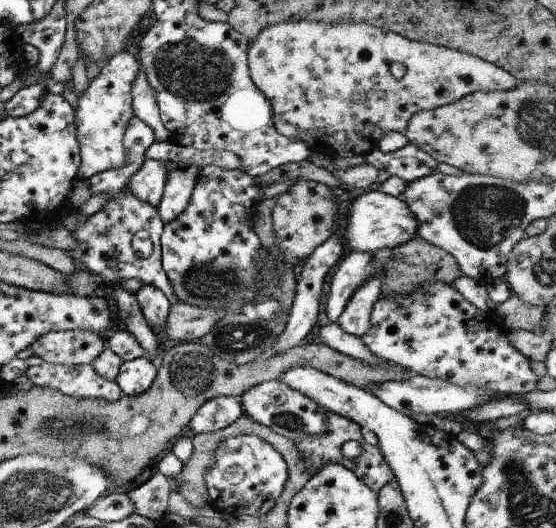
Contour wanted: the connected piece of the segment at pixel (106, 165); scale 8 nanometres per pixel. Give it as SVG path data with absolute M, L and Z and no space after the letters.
M125 54L114 56L89 82L89 86L79 97L75 108L75 125L81 154L81 165L78 179L89 179L102 171L122 166L126 162L126 149L123 136L131 120L136 118L132 108L132 87L141 64L137 58L129 58Z

